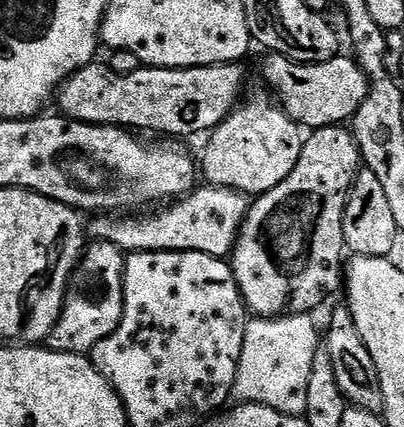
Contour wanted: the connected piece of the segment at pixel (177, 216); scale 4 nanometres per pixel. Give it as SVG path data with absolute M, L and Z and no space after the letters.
M199 186L194 192L152 211L150 214L127 214L116 218L99 214L89 224L92 241L116 244L124 254L132 252L200 252L220 258L230 257L235 249L239 228L247 216L248 197L232 188Z

